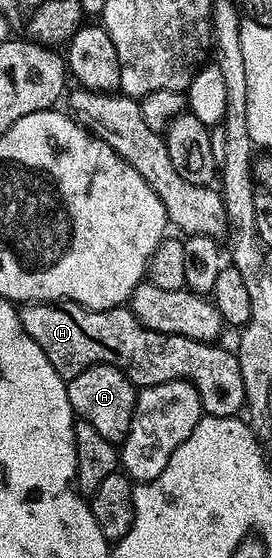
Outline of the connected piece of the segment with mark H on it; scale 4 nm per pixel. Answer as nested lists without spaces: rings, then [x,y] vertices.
[[[38,301],[20,304],[17,307],[17,316],[31,341],[35,341],[35,345],[39,345],[43,353],[47,353],[47,361],[51,361],[55,373],[59,373],[59,377],[66,381],[83,373],[83,369],[91,365],[106,363],[119,368],[133,382],[134,387],[140,389],[178,378],[177,366],[197,367],[197,372],[191,375],[191,382],[197,388],[201,409],[205,415],[218,415],[220,419],[227,419],[236,416],[246,406],[240,361],[232,350],[217,347],[221,345],[213,343],[200,343],[182,335],[168,335],[155,329],[147,329],[133,316],[128,306],[112,307],[106,311],[90,311],[87,307],[80,307],[77,303],[68,301]]]

